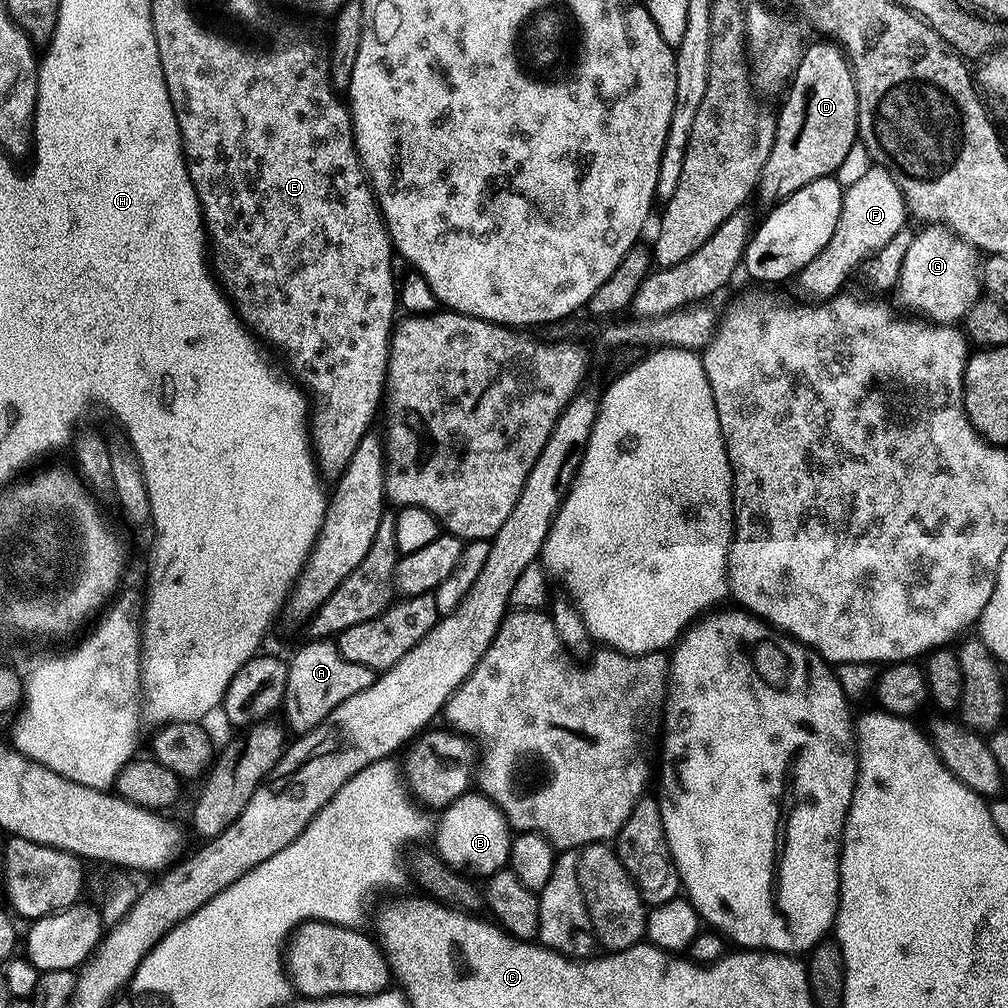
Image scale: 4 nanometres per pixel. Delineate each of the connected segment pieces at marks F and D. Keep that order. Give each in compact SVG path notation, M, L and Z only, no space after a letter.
M880 165L869 167L853 186L846 188L841 195L838 223L829 242L819 253L797 273L796 283L812 300L828 299L837 295L843 288L846 277L854 274L861 263L871 257L893 236L905 229L909 211L905 206L904 195Z
M820 42L803 49L796 71L783 93L784 105L775 113L776 133L770 158L760 175L758 200L775 206L815 180L835 177L850 146L858 143L858 98L852 65L835 42Z

